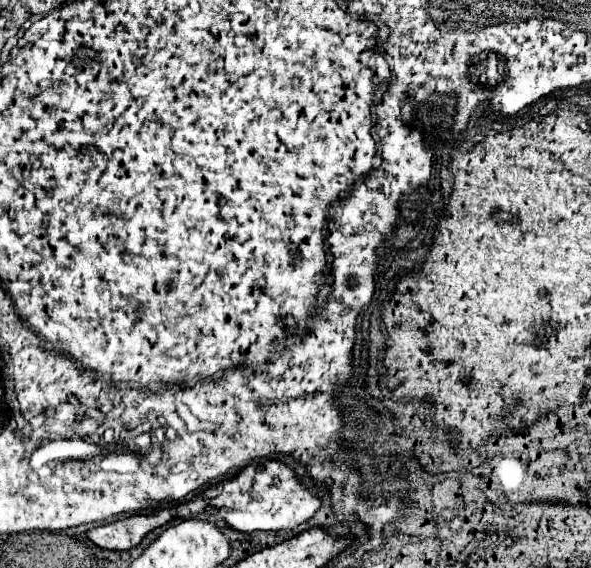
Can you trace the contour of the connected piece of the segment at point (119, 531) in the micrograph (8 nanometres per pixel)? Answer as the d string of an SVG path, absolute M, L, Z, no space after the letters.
M159 511L151 515L135 514L121 521L115 521L111 525L95 527L87 531L87 537L101 549L129 551L131 547L137 547L147 533L151 533L161 525L163 519L159 519Z

